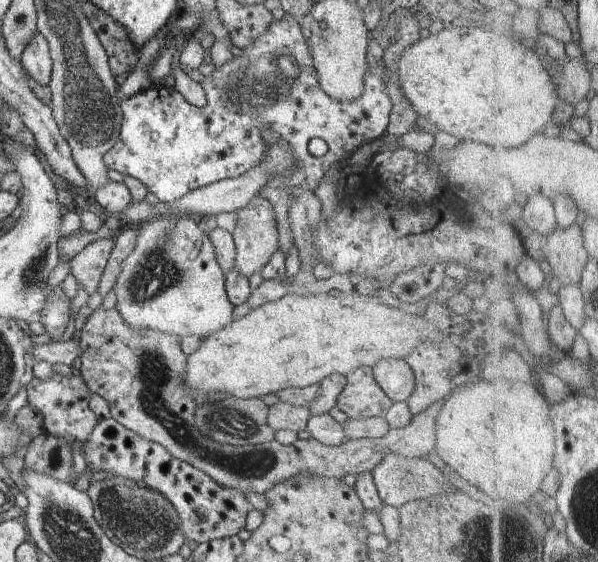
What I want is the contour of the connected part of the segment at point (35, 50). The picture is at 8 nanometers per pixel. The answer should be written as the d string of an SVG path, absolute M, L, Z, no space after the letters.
M39 30L22 52L21 63L29 76L48 86L52 75L52 58L50 46Z

